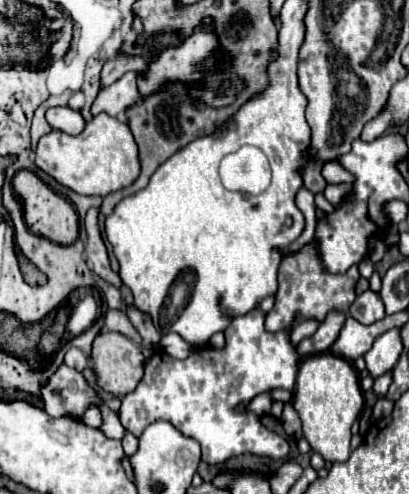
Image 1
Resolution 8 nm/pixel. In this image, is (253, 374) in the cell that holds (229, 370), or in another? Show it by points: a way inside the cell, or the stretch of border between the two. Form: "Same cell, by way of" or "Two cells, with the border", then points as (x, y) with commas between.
Same cell, by way of (251, 369)

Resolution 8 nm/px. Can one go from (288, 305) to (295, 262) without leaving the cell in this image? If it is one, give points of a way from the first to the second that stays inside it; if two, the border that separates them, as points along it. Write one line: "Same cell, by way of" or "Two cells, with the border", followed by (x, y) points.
Same cell, by way of (294, 284)

